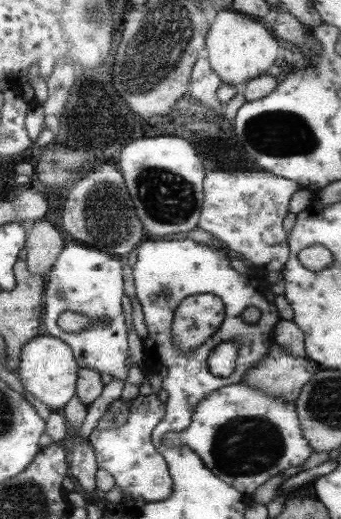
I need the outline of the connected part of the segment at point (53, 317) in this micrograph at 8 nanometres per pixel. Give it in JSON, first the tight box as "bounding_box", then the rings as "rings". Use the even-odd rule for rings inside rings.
{"bounding_box":[44,244,127,380],"rings":[[[71,244],[67,246],[58,262],[49,274],[46,291],[46,314],[44,332],[66,340],[74,349],[74,354],[81,367],[89,367],[107,372],[113,380],[127,378],[127,326],[121,310],[123,298],[123,274],[121,262],[98,249],[85,248]],[[73,310],[91,317],[91,328],[81,332],[65,332],[61,328],[61,315]]]}

